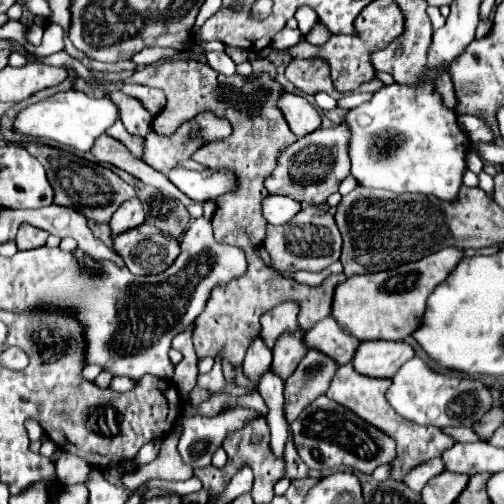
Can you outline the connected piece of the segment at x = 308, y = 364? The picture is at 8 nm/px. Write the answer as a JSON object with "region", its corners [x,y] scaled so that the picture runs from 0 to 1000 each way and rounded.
{"region":[[[615,694],[599,710],[587,738],[563,758],[567,762],[563,817],[571,837],[583,837],[619,794],[647,778],[667,734],[671,718],[655,714],[651,706],[639,706],[639,698]]]}

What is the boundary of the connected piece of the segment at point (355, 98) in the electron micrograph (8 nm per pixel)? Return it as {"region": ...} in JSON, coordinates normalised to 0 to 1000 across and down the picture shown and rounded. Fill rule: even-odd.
{"region":[[[698,183],[698,187],[683,190],[683,194],[675,194],[675,198],[671,198],[671,210],[698,218],[698,214],[730,202],[734,194],[738,194],[738,187],[730,187],[730,183]]]}

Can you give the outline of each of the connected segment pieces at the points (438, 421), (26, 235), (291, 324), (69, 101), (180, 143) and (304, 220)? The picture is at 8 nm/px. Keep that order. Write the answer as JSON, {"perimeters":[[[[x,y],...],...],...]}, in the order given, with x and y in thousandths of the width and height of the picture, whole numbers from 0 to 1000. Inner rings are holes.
{"perimeters":[[[[837,710],[810,714],[778,750],[778,766],[766,782],[774,806],[825,841],[885,845],[937,845],[976,810],[976,778],[964,762],[940,750],[909,750],[885,738],[865,738]]],[[[46,442],[32,464],[32,488],[36,496],[63,496],[63,492],[87,488],[95,468],[97,462],[89,456]]],[[[560,599],[556,607],[548,607],[544,615],[528,619],[520,627],[520,659],[516,659],[516,671],[540,690],[548,671],[567,659],[567,655],[587,655],[591,651],[591,603],[583,599]]],[[[135,179],[119,187],[119,198],[91,194],[67,210],[44,218],[28,242],[28,254],[63,274],[107,278],[115,286],[143,290],[151,298],[175,302],[187,290],[187,278],[202,270],[234,238],[234,210],[218,194],[179,194],[159,179]]],[[[401,222],[377,242],[365,242],[341,270],[317,270],[298,262],[286,290],[286,321],[317,341],[333,341],[353,329],[357,317],[377,313],[397,290],[421,278],[456,270],[456,246],[444,234]]],[[[607,409],[599,413],[571,444],[563,448],[528,448],[528,472],[524,488],[536,500],[540,512],[540,532],[544,536],[611,536],[611,540],[635,540],[651,532],[659,520],[675,512],[675,492],[679,492],[679,472],[667,448],[663,429],[635,413],[635,409]]]]}

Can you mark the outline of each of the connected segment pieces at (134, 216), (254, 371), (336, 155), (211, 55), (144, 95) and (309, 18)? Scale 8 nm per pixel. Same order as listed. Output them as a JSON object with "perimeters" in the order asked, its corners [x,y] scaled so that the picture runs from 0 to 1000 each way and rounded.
{"perimeters":[[[[274,393],[266,397],[254,397],[246,401],[222,429],[218,437],[218,452],[222,452],[222,464],[238,464],[246,456],[258,456],[266,448],[278,448],[286,440],[286,417],[282,417],[282,405]]],[[[508,671],[496,683],[492,702],[484,710],[484,742],[492,750],[500,750],[504,762],[512,762],[520,738],[528,738],[536,730],[536,722],[540,722],[540,694],[528,690],[528,683],[516,671]]],[[[671,246],[651,258],[635,254],[595,274],[556,306],[548,337],[528,353],[528,377],[536,385],[575,389],[583,397],[611,405],[647,401],[647,393],[671,377],[679,353],[694,345],[690,282],[694,282],[694,254],[687,254],[687,246]]],[[[413,103],[409,115],[413,115],[413,127],[425,139],[433,139],[433,143],[440,143],[448,151],[456,151],[456,147],[468,143],[468,127],[460,123],[460,115],[448,103]]],[[[250,167],[250,171],[242,175],[242,183],[246,183],[246,187],[254,183],[254,187],[266,190],[270,198],[278,194],[278,198],[286,202],[286,210],[298,214],[302,226],[313,226],[313,222],[325,214],[325,206],[329,206],[329,190],[325,190],[325,183],[313,179],[313,175],[298,175],[298,171],[282,171],[282,167]]],[[[609,12],[593,16],[583,34],[591,44],[591,58],[601,69],[607,69],[631,40],[627,24]]]]}

